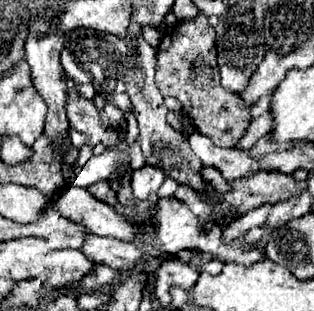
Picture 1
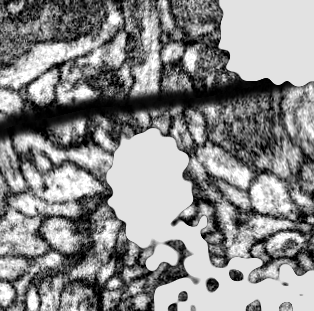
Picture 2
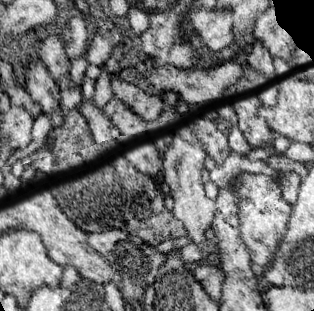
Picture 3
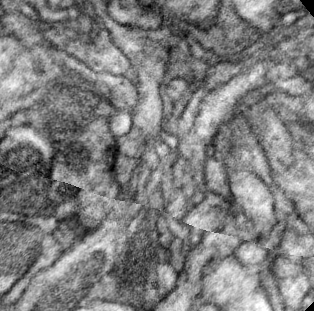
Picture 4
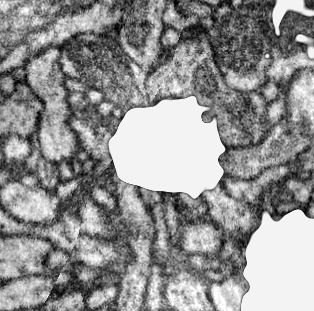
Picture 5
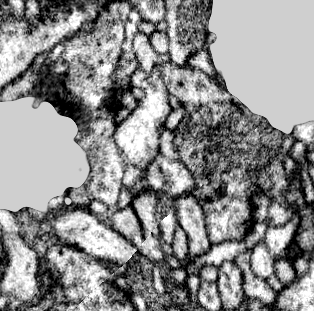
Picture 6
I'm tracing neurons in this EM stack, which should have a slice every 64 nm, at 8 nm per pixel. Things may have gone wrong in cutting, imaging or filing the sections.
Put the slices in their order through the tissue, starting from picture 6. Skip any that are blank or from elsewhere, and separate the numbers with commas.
6, 3, 2, 4, 5, 1

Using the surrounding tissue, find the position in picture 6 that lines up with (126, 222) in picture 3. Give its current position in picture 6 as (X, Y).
(221, 107)

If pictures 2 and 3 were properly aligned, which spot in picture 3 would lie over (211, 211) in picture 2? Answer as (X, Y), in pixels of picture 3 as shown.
(88, 130)

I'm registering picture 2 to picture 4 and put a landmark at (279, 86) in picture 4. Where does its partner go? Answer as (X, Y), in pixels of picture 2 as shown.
(106, 273)

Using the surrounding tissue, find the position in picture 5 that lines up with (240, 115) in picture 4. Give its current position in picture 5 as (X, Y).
(114, 238)

